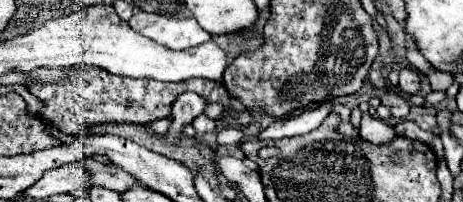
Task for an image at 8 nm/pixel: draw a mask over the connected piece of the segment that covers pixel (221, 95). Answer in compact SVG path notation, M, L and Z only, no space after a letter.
M82 73L72 75L68 83L58 83L56 87L28 87L32 95L44 101L44 109L40 117L48 121L52 127L60 129L66 135L78 135L84 127L94 127L102 123L116 123L116 121L102 121L102 119L126 119L126 123L140 123L148 125L158 119L170 117L170 107L180 93L194 91L208 103L222 103L224 115L236 117L232 109L232 99L222 83L212 83L206 79L188 79L180 83L162 83L152 79L132 79L120 77L112 73Z

